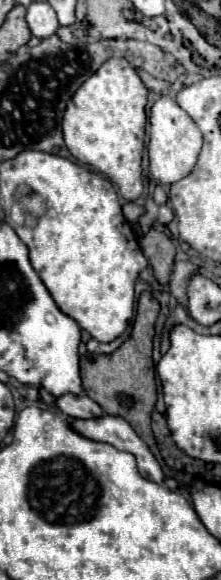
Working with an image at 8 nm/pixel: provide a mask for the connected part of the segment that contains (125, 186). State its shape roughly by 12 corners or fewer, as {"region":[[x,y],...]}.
{"region":[[121,58],[71,96],[63,140],[125,200],[143,192],[147,88]]}

